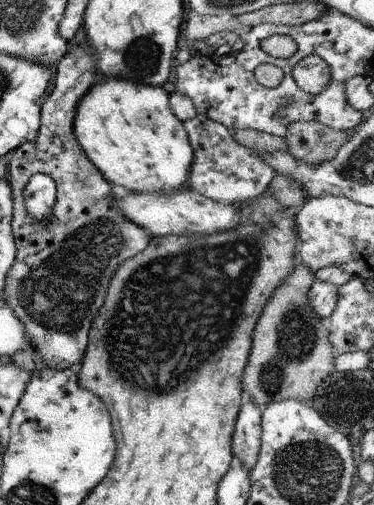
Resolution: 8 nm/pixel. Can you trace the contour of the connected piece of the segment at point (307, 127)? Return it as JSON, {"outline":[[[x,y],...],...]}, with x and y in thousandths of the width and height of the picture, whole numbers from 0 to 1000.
{"outline":[[[853,240],[781,242],[762,279],[770,299],[807,323],[882,319],[933,271],[925,259],[904,259]]]}

